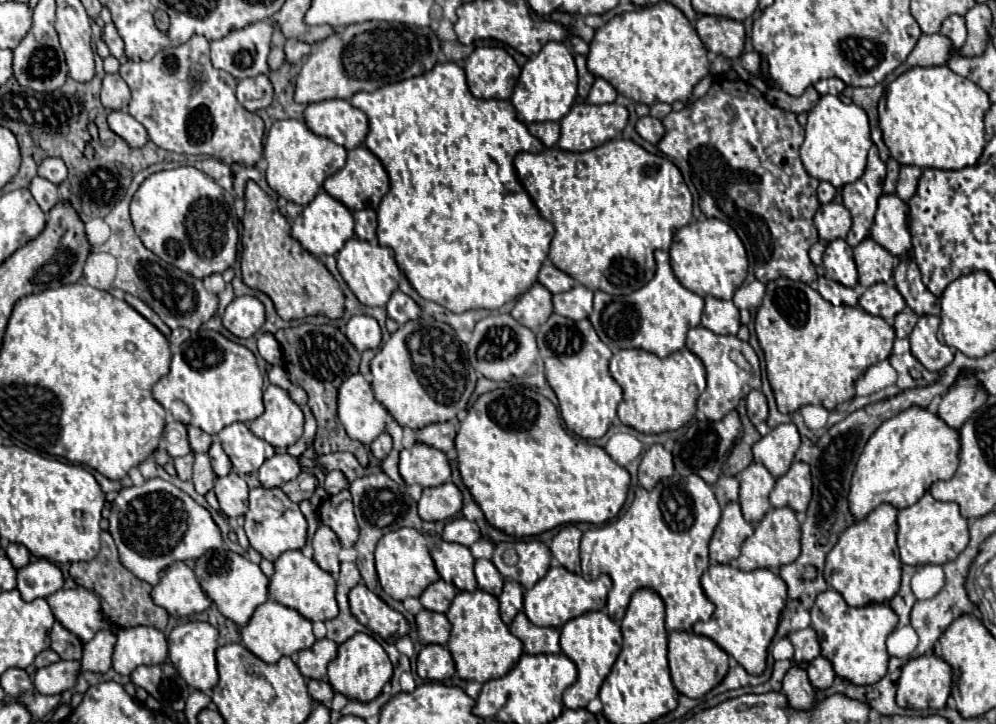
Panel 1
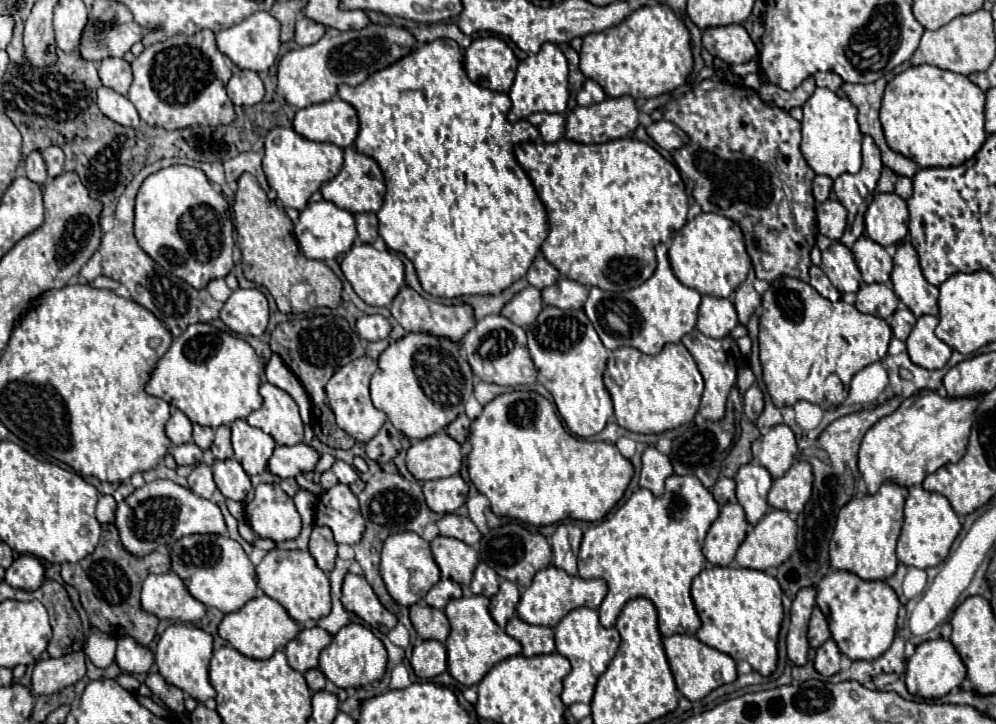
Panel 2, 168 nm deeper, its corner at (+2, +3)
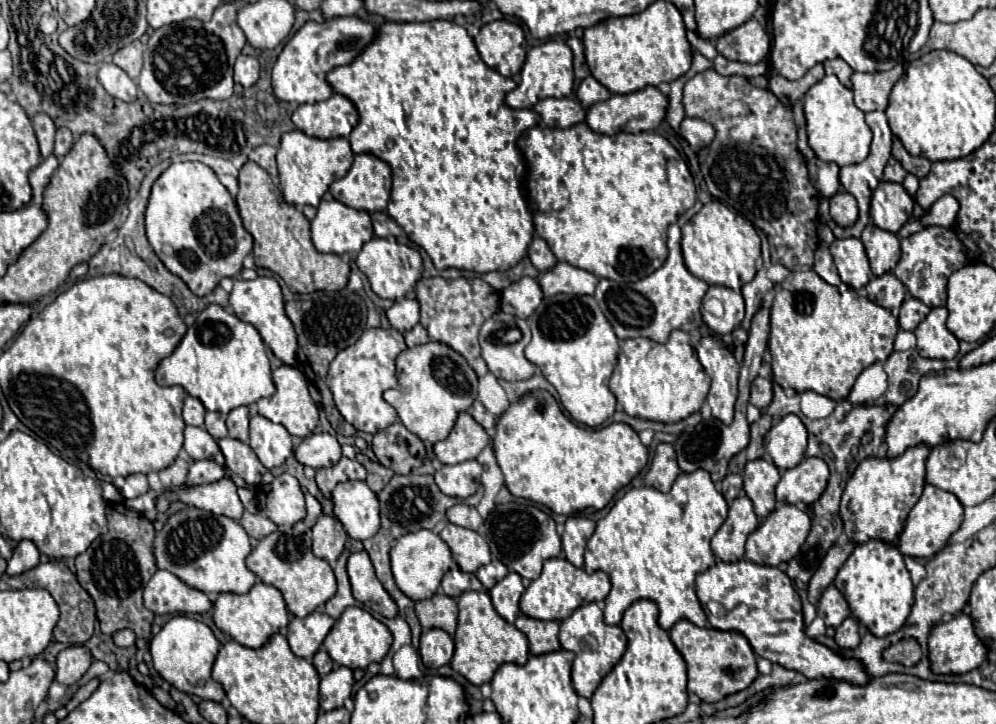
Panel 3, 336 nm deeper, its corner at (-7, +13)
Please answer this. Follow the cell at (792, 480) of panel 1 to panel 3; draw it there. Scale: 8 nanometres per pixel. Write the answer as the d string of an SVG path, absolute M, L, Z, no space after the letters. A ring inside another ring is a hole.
M803 458L795 468L785 470L775 494L779 502L813 504L821 498L829 480L829 468L823 458Z

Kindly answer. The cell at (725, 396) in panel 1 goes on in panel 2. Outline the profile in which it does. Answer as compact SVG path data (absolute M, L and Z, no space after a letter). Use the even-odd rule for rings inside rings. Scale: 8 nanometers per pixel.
M696 328L682 338L682 344L688 348L692 358L696 360L696 364L700 368L700 374L704 378L704 384L706 384L698 412L706 420L722 420L724 412L726 412L726 398L728 398L732 386L736 384L738 368L742 364L746 364L744 354L738 350L738 344L736 344L736 340L732 336L726 336L726 338L708 338L700 330L696 330Z

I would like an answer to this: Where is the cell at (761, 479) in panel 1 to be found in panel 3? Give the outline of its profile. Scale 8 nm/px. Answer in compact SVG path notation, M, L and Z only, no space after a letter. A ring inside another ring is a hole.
M767 458L751 460L743 470L743 488L753 502L755 514L765 518L775 510L775 486L781 474L777 466Z

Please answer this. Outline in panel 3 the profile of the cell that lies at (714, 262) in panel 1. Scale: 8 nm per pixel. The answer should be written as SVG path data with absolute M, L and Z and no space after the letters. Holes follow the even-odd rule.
M721 202L703 204L703 208L681 228L681 248L685 266L693 276L707 284L727 286L739 290L755 276L755 260L761 256L761 240L753 224L743 216L731 212Z

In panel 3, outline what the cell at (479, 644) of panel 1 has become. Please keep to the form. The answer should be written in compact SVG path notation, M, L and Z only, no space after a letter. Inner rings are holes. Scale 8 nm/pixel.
M485 590L481 592L465 592L457 598L459 606L459 622L455 632L455 654L451 660L451 668L465 676L471 684L481 686L485 682L491 682L493 674L503 664L525 664L529 660L529 642L525 634L521 634L513 624L505 622L501 618L491 598Z

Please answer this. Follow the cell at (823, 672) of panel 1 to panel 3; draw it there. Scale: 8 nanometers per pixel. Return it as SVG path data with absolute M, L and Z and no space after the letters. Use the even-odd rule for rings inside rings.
M849 616L847 620L843 620L843 624L835 630L835 642L841 648L855 648L859 644L859 622L857 618Z

